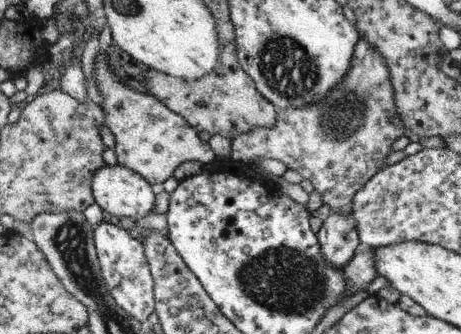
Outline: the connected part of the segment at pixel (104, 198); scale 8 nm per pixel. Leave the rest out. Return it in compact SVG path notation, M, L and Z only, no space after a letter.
M106 163L100 166L90 179L91 194L97 207L104 213L110 213L114 217L129 217L133 220L147 216L154 207L154 193L150 184L144 181L140 175L123 168L117 163Z

